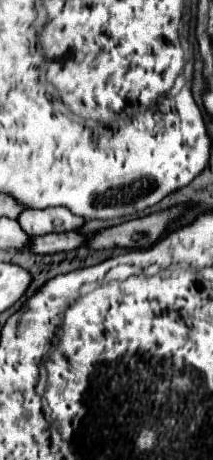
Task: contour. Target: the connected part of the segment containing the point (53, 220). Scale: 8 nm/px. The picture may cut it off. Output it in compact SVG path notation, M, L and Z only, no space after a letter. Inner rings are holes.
M26 208L20 214L18 222L28 236L44 236L50 232L72 232L84 224L82 218L70 214L70 210L66 208L44 208L44 210Z

